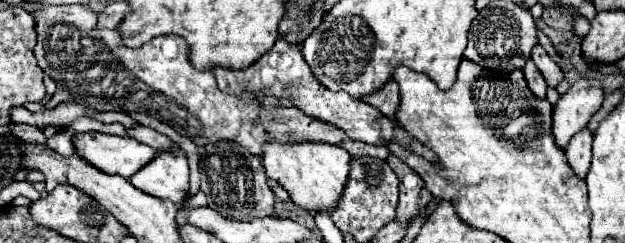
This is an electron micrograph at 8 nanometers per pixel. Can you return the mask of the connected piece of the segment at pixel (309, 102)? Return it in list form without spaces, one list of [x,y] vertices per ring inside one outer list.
[[[278,38],[274,48],[266,52],[254,66],[246,70],[226,70],[226,68],[214,68],[212,70],[218,86],[222,92],[240,96],[242,92],[250,94],[266,94],[274,98],[288,98],[296,108],[300,108],[310,118],[328,122],[340,130],[344,130],[352,140],[360,140],[366,144],[386,146],[394,138],[394,122],[388,120],[384,114],[380,114],[374,106],[366,102],[354,102],[348,94],[326,90],[306,66],[306,60],[302,58],[302,52],[296,44],[288,44],[284,38]]]

